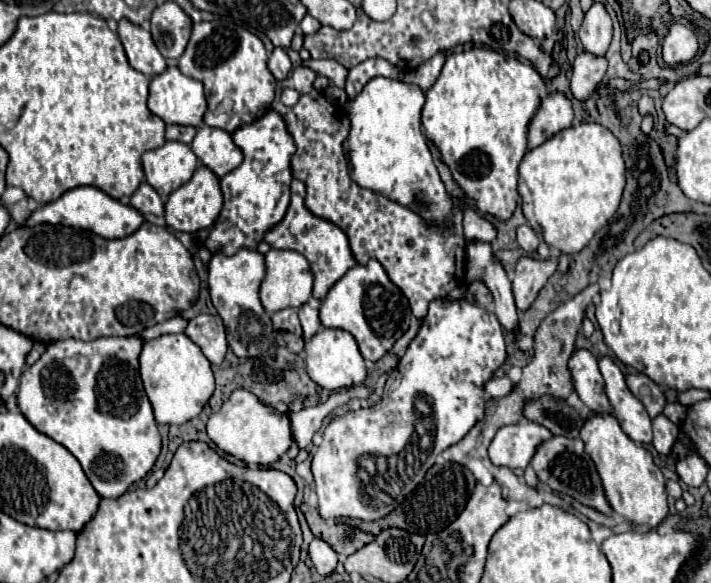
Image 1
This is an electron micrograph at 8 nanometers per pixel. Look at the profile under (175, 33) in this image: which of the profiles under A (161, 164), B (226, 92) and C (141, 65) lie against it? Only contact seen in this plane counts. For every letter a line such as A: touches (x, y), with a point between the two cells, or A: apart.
A: apart
B: touches (187, 42)
C: touches (158, 48)

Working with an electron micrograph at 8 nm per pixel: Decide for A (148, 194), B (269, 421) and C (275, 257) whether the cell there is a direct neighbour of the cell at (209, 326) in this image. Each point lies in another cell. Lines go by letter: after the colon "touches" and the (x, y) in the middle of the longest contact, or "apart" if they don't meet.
A: apart
B: apart
C: apart

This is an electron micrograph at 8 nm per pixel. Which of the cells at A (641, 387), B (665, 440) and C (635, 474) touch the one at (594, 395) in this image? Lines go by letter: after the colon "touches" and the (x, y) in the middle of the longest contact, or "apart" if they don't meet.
A: apart
B: apart
C: touches (603, 414)

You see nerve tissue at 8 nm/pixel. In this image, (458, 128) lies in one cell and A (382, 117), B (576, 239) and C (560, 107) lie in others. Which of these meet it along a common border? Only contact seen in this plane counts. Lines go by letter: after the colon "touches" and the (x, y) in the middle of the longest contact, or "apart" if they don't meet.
A: touches (420, 118)
B: touches (518, 176)
C: touches (531, 119)

